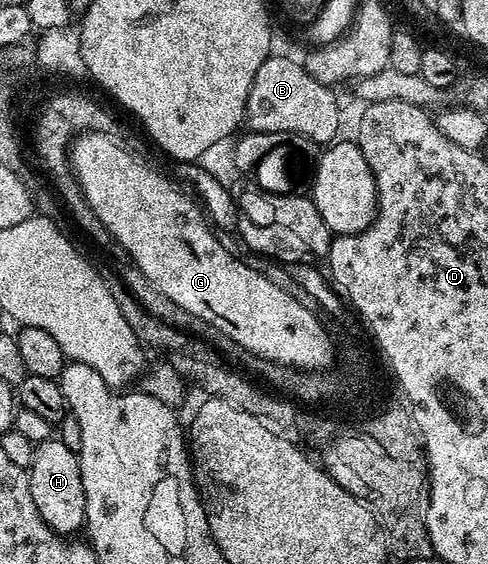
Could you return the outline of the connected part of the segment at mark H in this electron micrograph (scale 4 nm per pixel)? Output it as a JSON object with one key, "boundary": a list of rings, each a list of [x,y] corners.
{"boundary":[[[58,439],[40,441],[33,451],[33,463],[29,470],[29,491],[41,519],[53,532],[60,535],[75,535],[84,528],[87,512],[85,511],[85,487],[81,483],[79,455],[65,447]]]}

